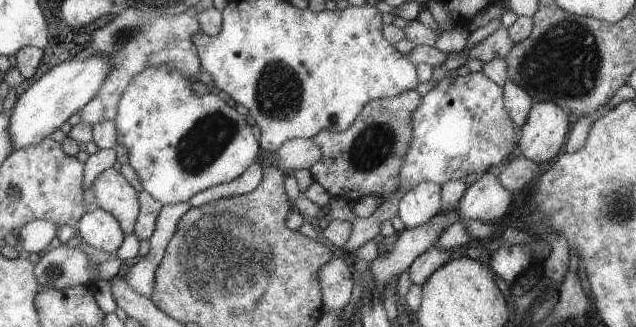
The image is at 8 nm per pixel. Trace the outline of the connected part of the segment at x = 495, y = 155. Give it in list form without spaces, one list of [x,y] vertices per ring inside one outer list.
[[[468,73],[464,77],[436,77],[436,85],[426,95],[422,95],[422,105],[418,105],[418,109],[412,113],[412,131],[414,137],[410,141],[410,149],[406,151],[406,159],[398,175],[398,187],[408,183],[444,185],[448,181],[462,181],[466,179],[466,175],[472,173],[478,179],[488,169],[498,167],[506,159],[510,159],[510,153],[514,147],[518,147],[520,139],[520,133],[516,131],[516,125],[504,107],[502,89],[482,73]]]

